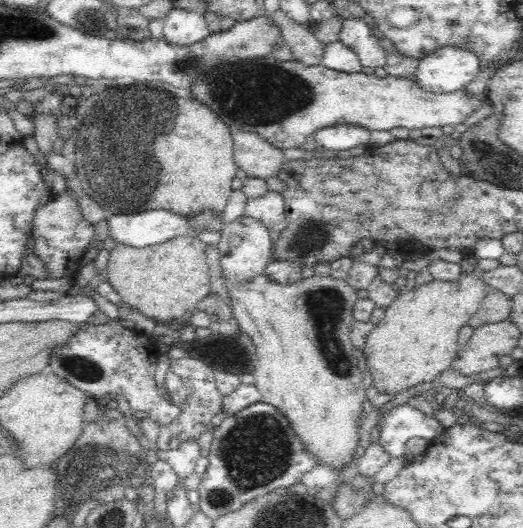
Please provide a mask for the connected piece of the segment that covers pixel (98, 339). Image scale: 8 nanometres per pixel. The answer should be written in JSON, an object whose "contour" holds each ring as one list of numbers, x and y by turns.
{"contour":[[113,320,98,326,88,322,83,323,67,344,52,350,47,371,95,398,110,393,123,396,133,411,144,411,162,427,179,417,181,410,164,401,155,384,159,354,158,346,150,337,133,327,124,327,119,321]]}

